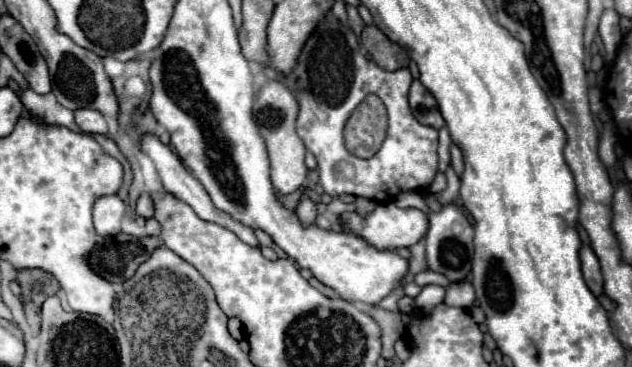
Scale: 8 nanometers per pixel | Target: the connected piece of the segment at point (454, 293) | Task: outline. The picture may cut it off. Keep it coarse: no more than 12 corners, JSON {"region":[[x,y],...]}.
{"region":[[452,281],[446,303],[472,307],[476,293],[470,281]]}

